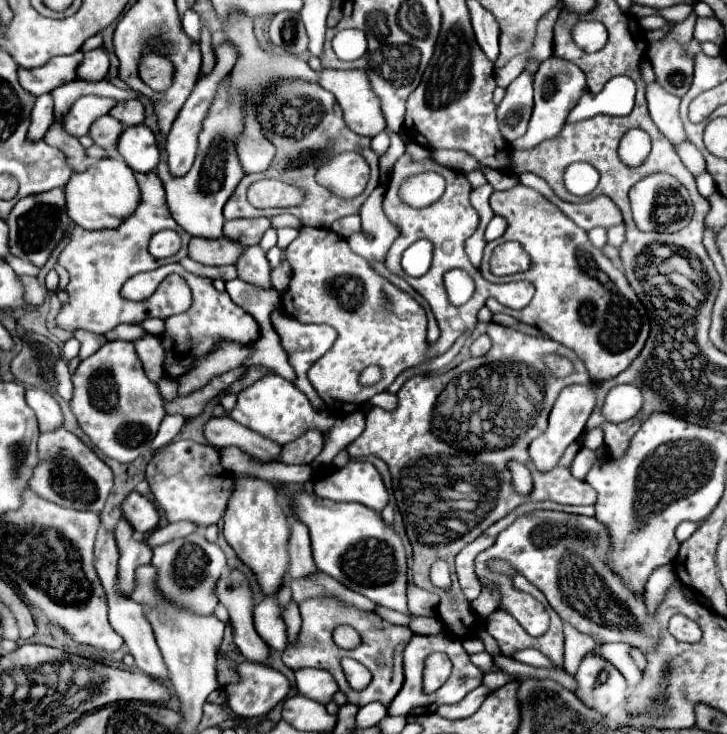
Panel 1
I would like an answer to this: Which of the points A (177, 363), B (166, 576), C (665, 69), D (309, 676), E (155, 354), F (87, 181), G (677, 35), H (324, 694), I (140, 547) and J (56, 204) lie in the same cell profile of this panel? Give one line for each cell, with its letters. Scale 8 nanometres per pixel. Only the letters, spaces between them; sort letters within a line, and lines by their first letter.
A
B
C G
D H
E
F
I
J

